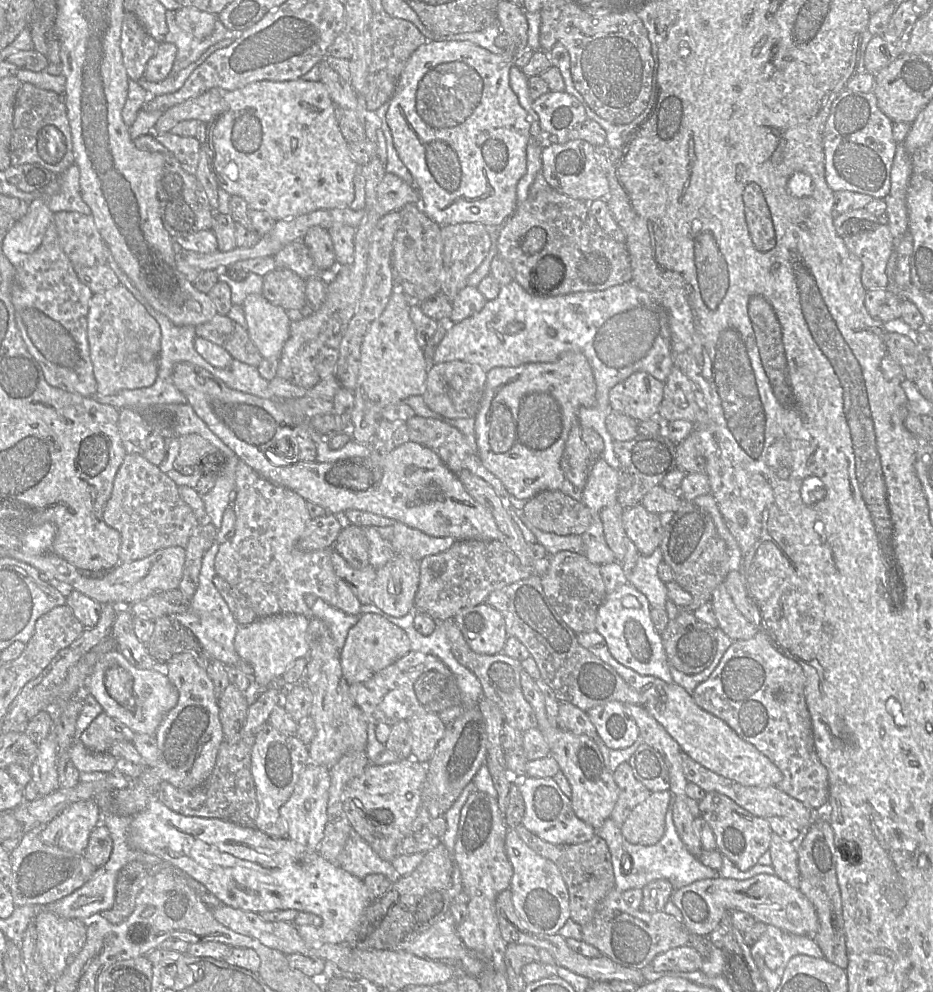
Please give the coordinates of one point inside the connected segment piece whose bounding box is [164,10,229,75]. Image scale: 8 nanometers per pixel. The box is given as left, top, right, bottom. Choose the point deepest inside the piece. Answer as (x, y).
(189, 49)

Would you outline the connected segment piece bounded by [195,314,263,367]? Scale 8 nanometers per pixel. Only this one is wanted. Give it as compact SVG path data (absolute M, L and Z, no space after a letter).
M216 314L210 321L195 326L197 337L224 348L232 358L258 367L263 360L248 331L229 316Z

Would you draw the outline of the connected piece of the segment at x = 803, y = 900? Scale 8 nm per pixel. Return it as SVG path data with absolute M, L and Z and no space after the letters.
M762 873L749 879L707 878L697 880L671 895L672 902L681 911L683 924L691 934L708 937L720 924L725 913L744 911L756 921L773 925L784 932L813 936L819 927L813 904L800 891L775 874Z

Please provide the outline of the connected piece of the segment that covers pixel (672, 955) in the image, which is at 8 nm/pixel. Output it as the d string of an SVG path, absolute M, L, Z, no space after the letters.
M689 945L670 949L657 955L650 965L656 972L693 972L701 969L702 956Z

